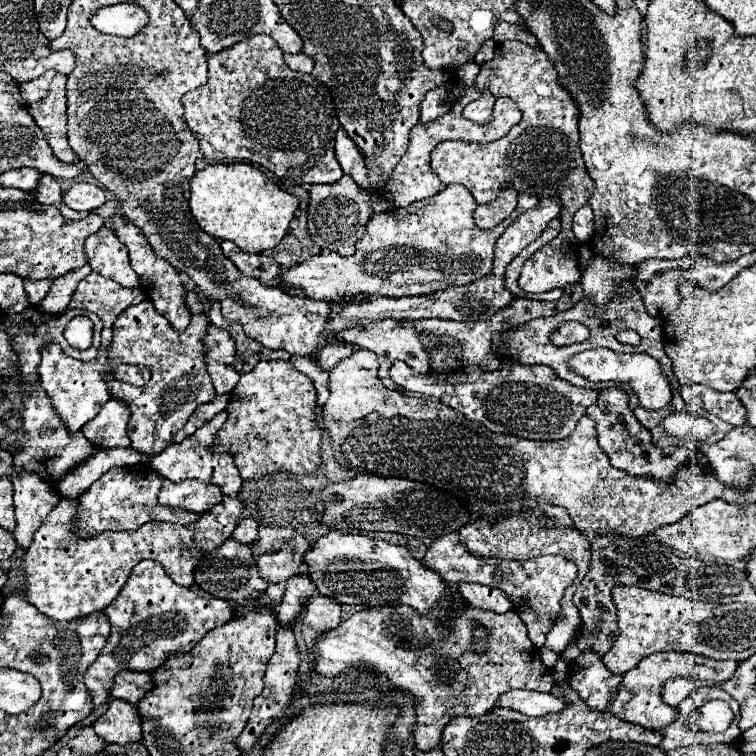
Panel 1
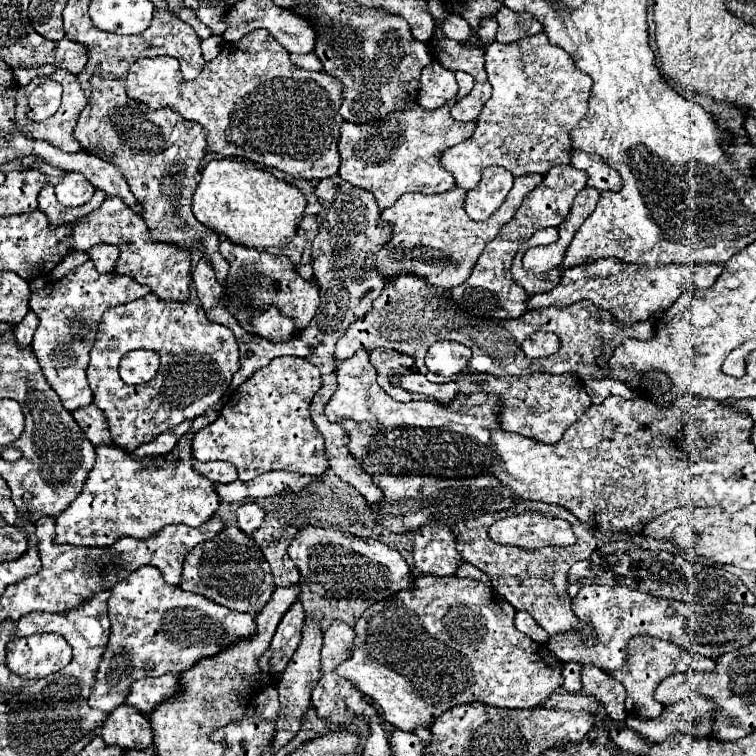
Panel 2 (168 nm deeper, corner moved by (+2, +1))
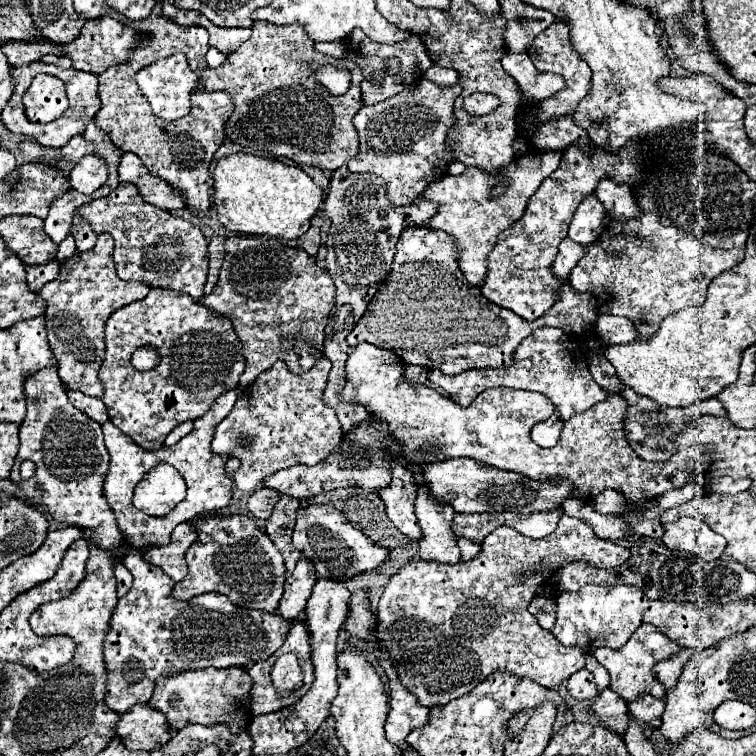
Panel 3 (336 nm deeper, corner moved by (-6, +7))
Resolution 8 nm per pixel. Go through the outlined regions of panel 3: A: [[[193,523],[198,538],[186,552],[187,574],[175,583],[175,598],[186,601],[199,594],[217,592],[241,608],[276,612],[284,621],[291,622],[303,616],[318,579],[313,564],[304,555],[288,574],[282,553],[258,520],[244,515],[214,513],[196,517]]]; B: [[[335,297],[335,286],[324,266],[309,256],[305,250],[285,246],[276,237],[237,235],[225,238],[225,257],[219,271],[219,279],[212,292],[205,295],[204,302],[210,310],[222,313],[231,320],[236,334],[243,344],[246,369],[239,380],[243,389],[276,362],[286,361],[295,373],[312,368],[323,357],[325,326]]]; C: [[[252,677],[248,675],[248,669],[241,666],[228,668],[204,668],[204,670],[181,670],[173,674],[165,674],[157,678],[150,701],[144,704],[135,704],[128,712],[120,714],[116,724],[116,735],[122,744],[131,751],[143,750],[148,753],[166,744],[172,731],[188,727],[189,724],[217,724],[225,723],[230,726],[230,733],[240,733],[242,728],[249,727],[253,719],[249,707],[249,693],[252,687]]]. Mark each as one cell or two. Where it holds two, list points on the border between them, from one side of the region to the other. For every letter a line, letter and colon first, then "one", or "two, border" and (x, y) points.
A: two, border (288, 574), (284, 579), (283, 592), (276, 611)
B: one
C: two, border (148, 703), (165, 717), (168, 726), (172, 730)

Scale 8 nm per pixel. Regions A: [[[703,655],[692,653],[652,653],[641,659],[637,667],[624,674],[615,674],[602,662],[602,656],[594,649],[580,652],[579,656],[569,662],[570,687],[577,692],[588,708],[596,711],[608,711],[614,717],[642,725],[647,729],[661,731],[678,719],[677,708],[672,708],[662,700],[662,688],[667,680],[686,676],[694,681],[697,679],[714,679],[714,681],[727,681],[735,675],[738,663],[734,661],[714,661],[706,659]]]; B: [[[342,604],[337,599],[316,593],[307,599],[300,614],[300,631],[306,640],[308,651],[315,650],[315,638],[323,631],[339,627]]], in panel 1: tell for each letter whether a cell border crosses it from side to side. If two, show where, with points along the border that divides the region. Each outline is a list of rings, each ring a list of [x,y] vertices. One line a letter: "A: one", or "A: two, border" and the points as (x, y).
A: two, border (623, 674), (617, 686), (617, 691), (609, 700), (605, 710)
B: one

